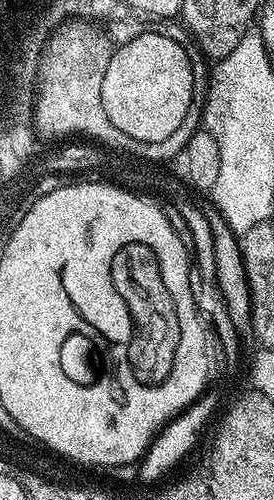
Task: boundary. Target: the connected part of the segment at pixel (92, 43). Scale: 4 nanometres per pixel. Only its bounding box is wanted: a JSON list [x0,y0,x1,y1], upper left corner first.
[35,20,145,151]

